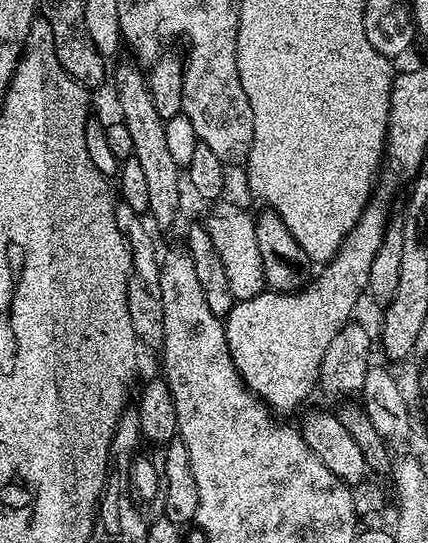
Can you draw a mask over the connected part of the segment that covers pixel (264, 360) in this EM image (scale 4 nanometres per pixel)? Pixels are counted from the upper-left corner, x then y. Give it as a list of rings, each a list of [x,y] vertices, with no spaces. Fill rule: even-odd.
[[[378,199],[372,200],[335,256],[326,262],[320,268],[323,270],[320,273],[318,270],[317,275],[312,276],[303,288],[296,293],[264,291],[258,293],[255,298],[236,300],[235,306],[228,311],[223,321],[223,330],[229,343],[233,367],[237,367],[248,389],[276,414],[293,412],[311,392],[316,392],[321,359],[325,359],[325,351],[329,351],[329,343],[333,343],[337,331],[341,331],[341,327],[345,327],[352,320],[351,312],[354,311],[359,296],[367,293],[369,267],[373,267],[373,259],[381,248],[388,224],[386,203]]]

